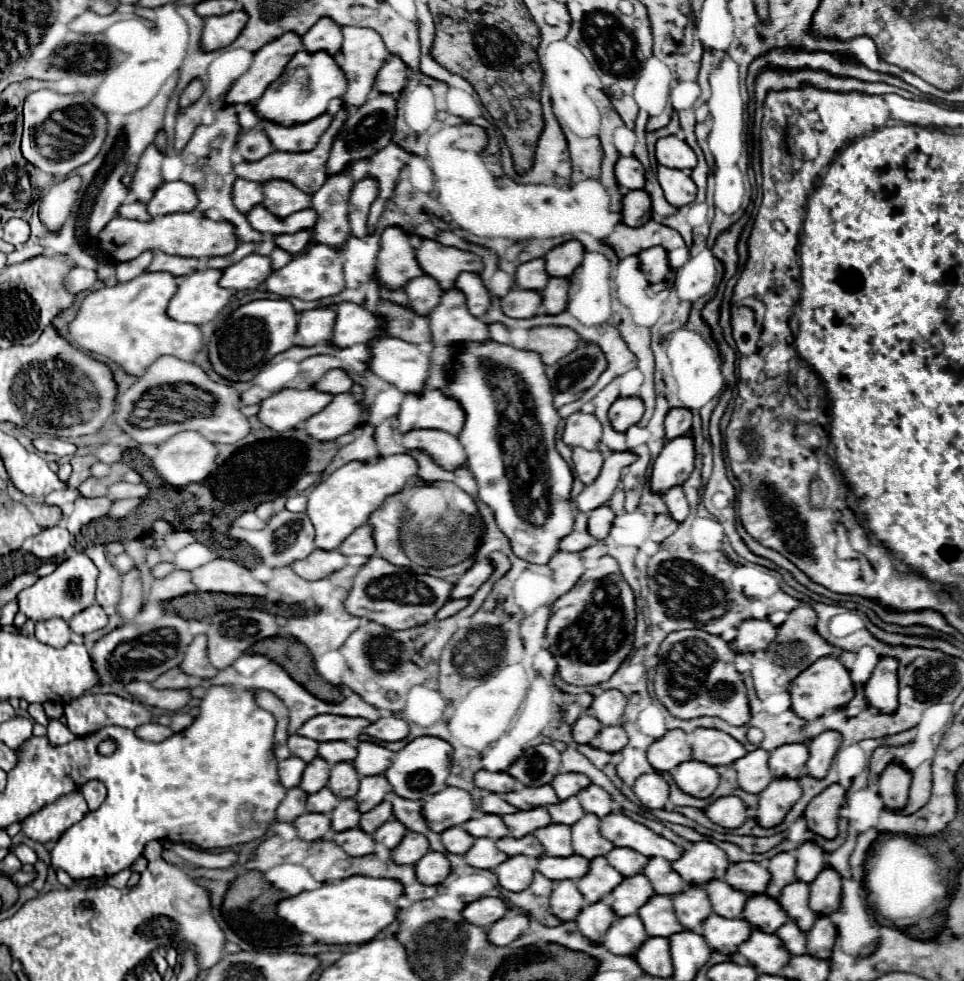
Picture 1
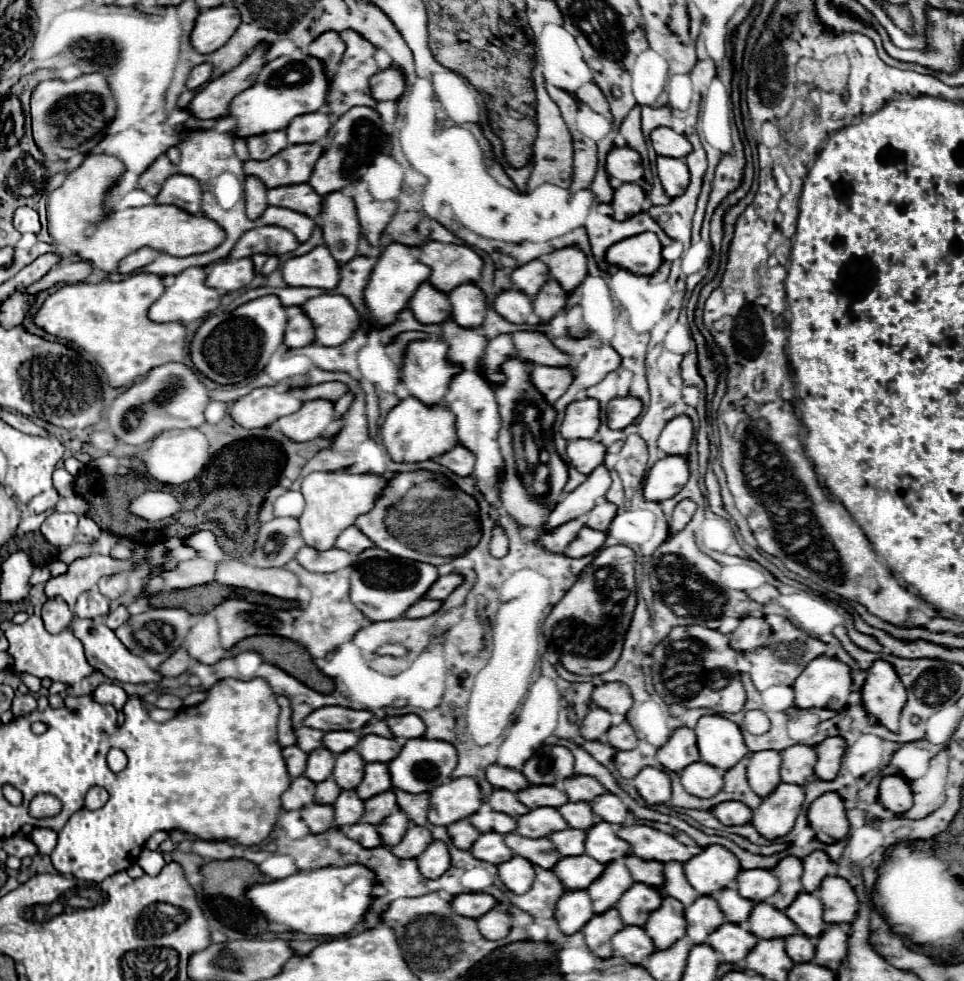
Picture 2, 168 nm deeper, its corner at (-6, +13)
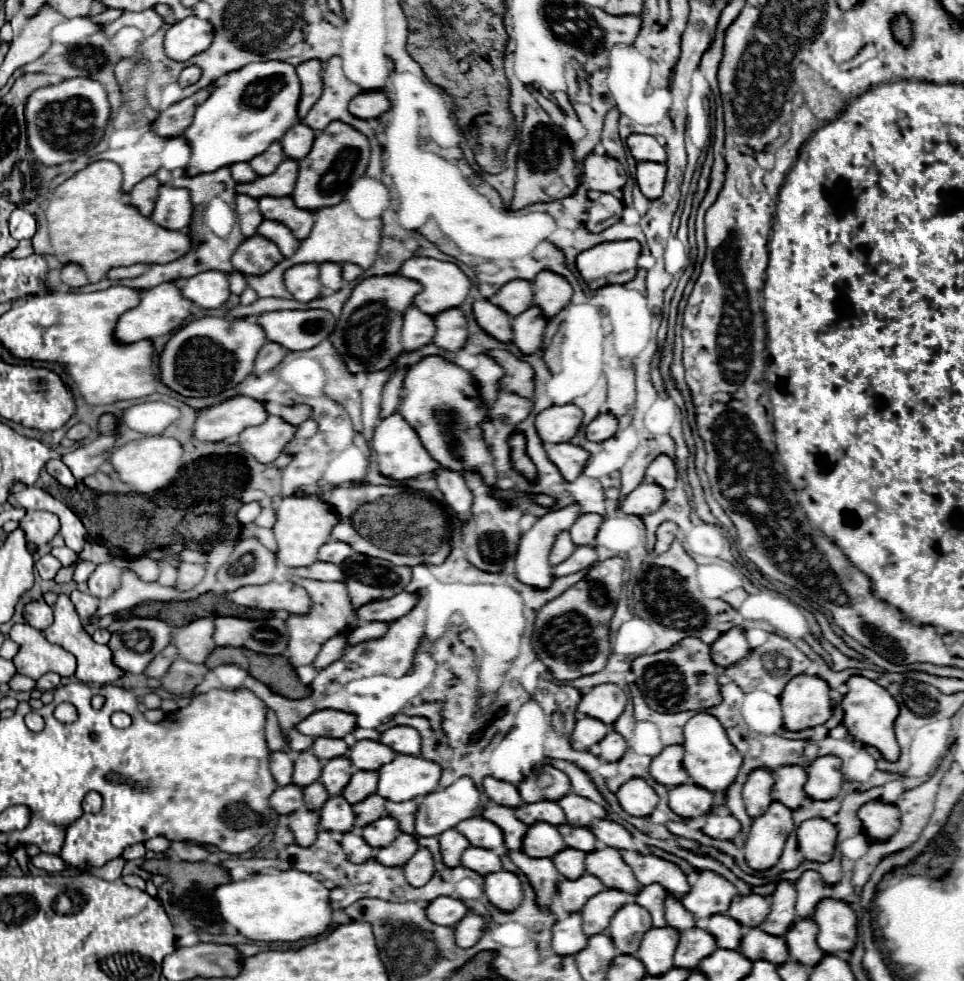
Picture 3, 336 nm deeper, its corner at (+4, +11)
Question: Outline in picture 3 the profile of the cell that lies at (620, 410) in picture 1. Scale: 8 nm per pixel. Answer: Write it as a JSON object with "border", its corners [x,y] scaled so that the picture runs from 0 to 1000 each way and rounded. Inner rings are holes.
{"border":[[[627,420],[608,434],[608,446],[616,449],[616,451],[624,451],[624,449],[631,449],[633,444],[637,444],[639,438],[641,438],[641,426],[633,420]]]}

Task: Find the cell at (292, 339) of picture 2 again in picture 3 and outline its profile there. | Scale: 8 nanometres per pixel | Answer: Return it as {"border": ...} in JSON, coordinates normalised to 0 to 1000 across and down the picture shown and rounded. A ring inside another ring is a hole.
{"border":[[[276,349],[272,353],[272,357],[268,359],[268,365],[266,365],[266,371],[263,371],[263,377],[266,381],[274,381],[278,377],[282,377],[284,373],[288,373],[293,369],[293,365],[299,361],[299,357],[286,349]]]}

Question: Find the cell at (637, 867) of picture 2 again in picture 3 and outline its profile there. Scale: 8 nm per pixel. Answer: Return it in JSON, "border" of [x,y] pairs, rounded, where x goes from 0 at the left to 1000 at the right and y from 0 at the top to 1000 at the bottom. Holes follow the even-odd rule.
{"border":[[[672,901],[672,903],[666,903],[658,911],[660,922],[668,924],[676,932],[676,938],[680,944],[691,942],[691,938],[689,938],[689,909],[691,907],[685,901]]]}

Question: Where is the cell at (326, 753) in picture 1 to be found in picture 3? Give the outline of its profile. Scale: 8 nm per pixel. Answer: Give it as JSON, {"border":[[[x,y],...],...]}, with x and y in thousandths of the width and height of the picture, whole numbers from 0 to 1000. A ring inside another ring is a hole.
{"border":[[[328,752],[324,758],[324,769],[328,769],[328,773],[332,773],[334,777],[349,771],[357,771],[359,767],[361,760],[353,752]]]}

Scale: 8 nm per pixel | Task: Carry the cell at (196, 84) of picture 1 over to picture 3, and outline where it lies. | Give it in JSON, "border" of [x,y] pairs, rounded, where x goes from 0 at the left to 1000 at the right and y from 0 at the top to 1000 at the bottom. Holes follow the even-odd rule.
{"border":[[[193,67],[191,71],[189,71],[189,75],[187,75],[187,80],[185,80],[185,86],[189,88],[189,90],[193,90],[193,88],[197,88],[197,86],[203,86],[205,84],[205,80],[207,80],[207,69],[205,67]]]}

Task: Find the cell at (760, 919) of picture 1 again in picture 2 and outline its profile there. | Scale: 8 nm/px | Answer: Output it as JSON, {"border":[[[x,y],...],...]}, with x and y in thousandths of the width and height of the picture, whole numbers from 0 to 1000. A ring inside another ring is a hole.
{"border":[[[788,919],[782,924],[778,936],[776,936],[776,948],[782,950],[788,958],[801,958],[801,956],[817,956],[824,952],[830,952],[828,944],[809,928],[797,924],[795,919]]]}

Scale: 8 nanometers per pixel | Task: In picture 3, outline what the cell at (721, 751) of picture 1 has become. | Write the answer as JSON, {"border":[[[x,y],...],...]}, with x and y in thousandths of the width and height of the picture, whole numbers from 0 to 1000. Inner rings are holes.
{"border":[[[724,726],[710,740],[710,783],[720,799],[737,807],[753,807],[770,781],[770,769],[757,758],[749,738],[734,726]]]}

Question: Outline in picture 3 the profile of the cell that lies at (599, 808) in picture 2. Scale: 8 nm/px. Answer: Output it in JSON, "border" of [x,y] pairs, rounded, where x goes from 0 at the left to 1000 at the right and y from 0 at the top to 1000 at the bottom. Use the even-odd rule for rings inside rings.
{"border":[[[624,834],[624,836],[618,836],[614,838],[612,846],[616,848],[616,852],[629,860],[629,862],[637,862],[637,864],[649,864],[649,866],[658,866],[658,860],[656,860],[656,854],[651,850],[651,846],[643,840],[639,840],[637,836],[633,834]]]}

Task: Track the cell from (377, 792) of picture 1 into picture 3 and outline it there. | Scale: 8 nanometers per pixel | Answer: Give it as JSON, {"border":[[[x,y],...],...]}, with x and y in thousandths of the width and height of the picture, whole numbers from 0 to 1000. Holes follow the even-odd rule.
{"border":[[[371,785],[365,791],[365,795],[361,797],[361,801],[357,803],[355,811],[363,820],[369,820],[369,818],[382,813],[384,809],[388,809],[390,801],[392,801],[392,789],[390,787],[386,787],[386,785]]]}

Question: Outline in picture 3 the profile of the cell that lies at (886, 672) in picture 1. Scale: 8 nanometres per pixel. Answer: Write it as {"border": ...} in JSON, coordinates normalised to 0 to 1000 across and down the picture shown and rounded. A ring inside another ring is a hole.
{"border":[[[886,687],[886,689],[882,689],[882,693],[878,697],[882,703],[873,714],[873,722],[876,722],[876,740],[878,740],[880,748],[896,758],[909,760],[919,775],[932,775],[934,765],[932,765],[927,744],[925,744],[925,738],[932,730],[932,716],[923,709],[923,705],[917,699],[913,699],[911,695],[907,695],[902,691]]]}

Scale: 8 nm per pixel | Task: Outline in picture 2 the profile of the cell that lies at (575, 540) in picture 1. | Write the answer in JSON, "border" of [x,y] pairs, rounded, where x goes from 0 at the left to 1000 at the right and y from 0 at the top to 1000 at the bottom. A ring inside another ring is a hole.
{"border":[[[606,536],[606,538],[600,542],[598,550],[591,552],[591,557],[587,559],[585,565],[591,567],[591,569],[610,567],[610,565],[622,561],[622,559],[627,557],[627,550],[629,550],[629,544],[627,544],[627,542],[620,542],[620,540],[614,540],[614,538]]]}

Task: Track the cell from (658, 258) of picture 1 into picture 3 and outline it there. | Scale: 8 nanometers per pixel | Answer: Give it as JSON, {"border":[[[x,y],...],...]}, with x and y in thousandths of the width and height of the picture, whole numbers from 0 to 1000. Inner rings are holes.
{"border":[[[660,245],[627,247],[614,255],[606,255],[598,271],[614,296],[629,290],[649,290],[662,277],[664,253]]]}

